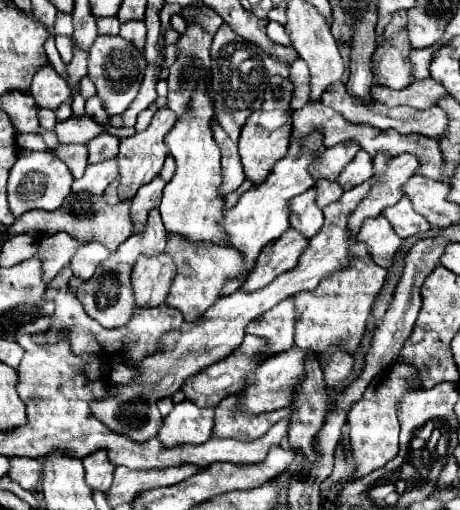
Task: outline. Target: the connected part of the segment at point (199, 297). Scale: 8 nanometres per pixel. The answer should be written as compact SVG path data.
M170 241L166 245L166 253L172 255L178 273L172 281L170 293L166 297L166 305L180 309L186 321L198 321L206 309L218 301L222 287L228 283L228 279L246 279L250 275L250 269L246 267L246 259L240 251L236 251L232 245L216 247L216 245L182 245L182 241Z

